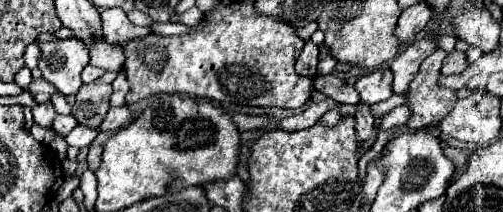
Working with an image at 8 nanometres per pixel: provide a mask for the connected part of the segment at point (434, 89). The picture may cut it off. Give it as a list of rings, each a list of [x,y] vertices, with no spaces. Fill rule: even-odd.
[[[435,49],[435,53],[421,63],[421,69],[409,83],[405,93],[405,105],[411,111],[407,119],[409,129],[439,125],[457,103],[455,91],[439,83],[439,69],[445,55],[443,49]]]

